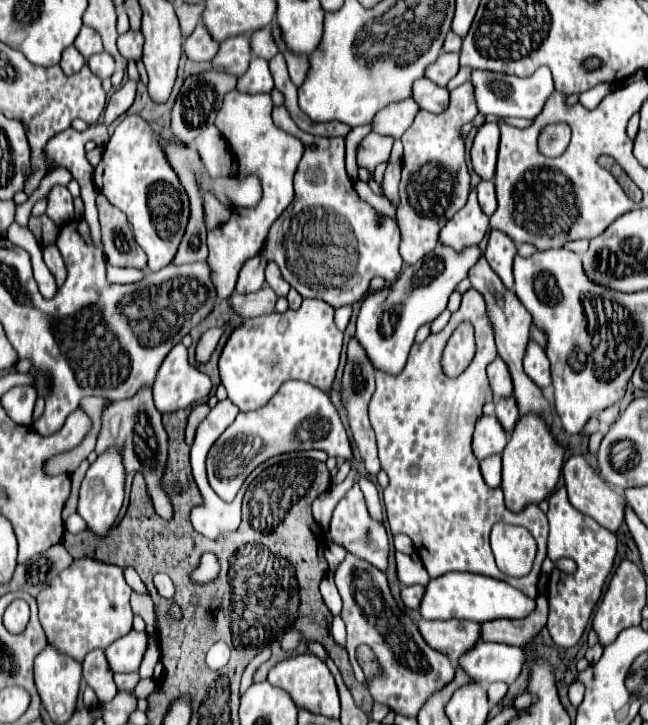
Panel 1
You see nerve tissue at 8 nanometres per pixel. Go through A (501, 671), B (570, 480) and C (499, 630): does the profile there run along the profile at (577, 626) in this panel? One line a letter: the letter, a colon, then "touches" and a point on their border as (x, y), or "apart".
A: apart
B: touches (585, 514)
C: touches (547, 610)

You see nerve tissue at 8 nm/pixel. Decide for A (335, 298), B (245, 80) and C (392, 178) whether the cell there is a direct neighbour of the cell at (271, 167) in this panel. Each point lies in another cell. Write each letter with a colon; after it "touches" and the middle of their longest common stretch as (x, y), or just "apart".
A: touches (297, 164)
B: touches (251, 93)
C: apart

